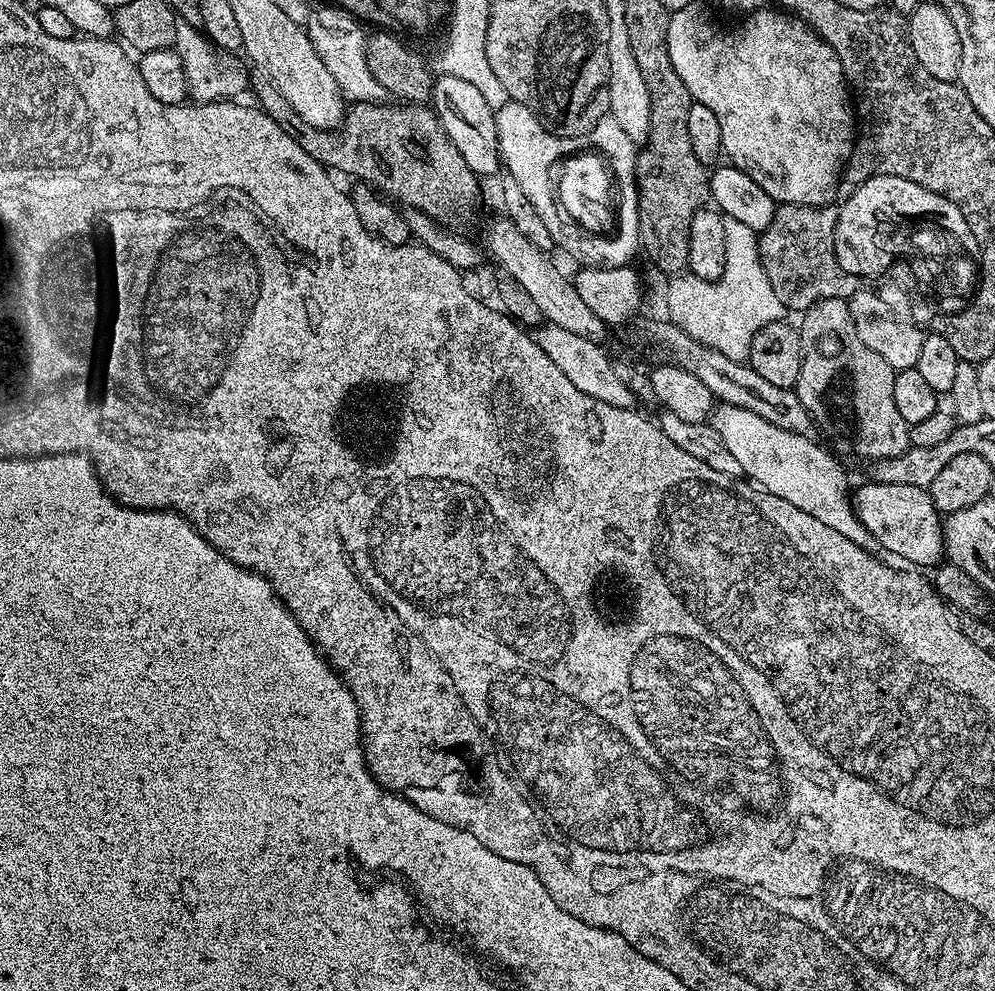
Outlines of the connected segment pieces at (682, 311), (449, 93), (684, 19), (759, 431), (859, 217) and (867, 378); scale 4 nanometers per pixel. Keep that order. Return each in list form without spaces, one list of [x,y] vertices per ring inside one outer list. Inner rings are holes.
[[[724,216],[727,248],[726,270],[721,280],[705,280],[703,284],[688,284],[688,288],[666,288],[666,312],[676,312],[672,323],[688,324],[686,334],[731,360],[747,361],[754,334],[775,320],[783,320],[786,309],[778,302],[778,294],[770,286],[760,264],[760,241],[750,226]]]
[[[437,75],[432,86],[430,104],[450,142],[454,142],[454,146],[458,146],[458,154],[466,158],[466,166],[470,166],[470,170],[474,170],[481,178],[501,171],[496,113],[476,87],[470,86],[470,82],[462,82],[462,78]]]
[[[689,6],[677,8],[668,17],[668,33],[666,42],[670,50],[670,62],[674,62],[674,70],[678,70],[678,78],[686,82],[686,90],[690,90],[693,101],[704,104],[718,118],[722,126],[722,146],[723,155],[730,159],[731,167],[742,170],[770,194],[770,198],[781,204],[805,204],[811,208],[828,206],[836,199],[836,190],[840,184],[840,177],[844,175],[844,170],[848,159],[852,157],[852,146],[856,142],[858,135],[858,121],[854,115],[854,104],[850,99],[850,89],[848,81],[844,79],[842,62],[838,54],[827,42],[820,37],[817,32],[805,24],[803,20],[784,10],[777,10],[775,7],[760,8],[757,12],[747,13],[743,17],[737,32],[723,32],[716,24],[708,21],[708,16],[700,8]]]
[[[720,404],[713,411],[710,423],[722,438],[726,450],[730,450],[742,465],[744,476],[751,483],[798,506],[798,510],[806,510],[806,514],[818,518],[818,522],[826,522],[826,526],[838,530],[838,534],[846,534],[850,542],[863,545],[869,539],[867,530],[856,517],[843,466],[822,445],[815,444],[812,436],[799,436],[790,430],[782,430],[766,422],[766,418],[750,414],[750,410],[729,404]]]
[[[875,176],[865,184],[860,185],[852,198],[839,205],[840,213],[836,219],[836,233],[834,234],[834,250],[842,270],[846,270],[854,278],[869,276],[876,278],[881,275],[876,264],[884,264],[880,260],[880,236],[884,232],[876,232],[876,220],[892,220],[892,216],[876,216],[876,212],[896,212],[896,220],[900,216],[908,216],[908,224],[912,224],[912,216],[920,216],[920,224],[944,224],[964,248],[972,248],[972,252],[979,252],[978,244],[974,240],[974,234],[970,232],[970,226],[962,214],[962,210],[956,205],[955,199],[934,194],[918,182],[910,182],[906,178],[897,176]]]
[[[823,300],[818,302],[807,312],[803,313],[804,324],[799,325],[802,338],[802,370],[794,391],[806,406],[806,410],[817,421],[824,420],[832,411],[840,412],[843,408],[852,411],[852,424],[856,428],[832,428],[828,436],[840,448],[861,456],[867,462],[894,458],[902,454],[910,446],[908,442],[909,425],[906,418],[902,418],[897,404],[894,402],[894,378],[897,369],[891,368],[886,358],[881,358],[858,338],[854,318],[848,309],[847,300]],[[832,392],[848,392],[848,396],[836,396],[832,400]]]

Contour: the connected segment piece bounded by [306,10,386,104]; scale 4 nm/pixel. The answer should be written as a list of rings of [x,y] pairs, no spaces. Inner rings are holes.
[[[324,10],[320,20],[312,18],[307,21],[306,31],[308,37],[312,39],[312,45],[318,58],[322,58],[326,70],[330,70],[334,82],[338,82],[341,92],[349,101],[371,104],[385,99],[384,88],[378,84],[378,78],[374,78],[374,74],[370,72],[368,36],[365,25],[361,21],[354,16],[343,16],[336,10]]]

